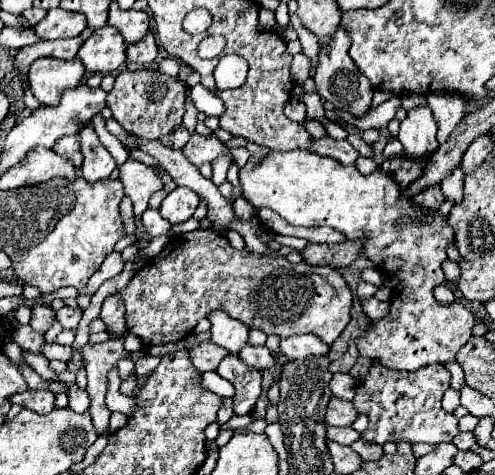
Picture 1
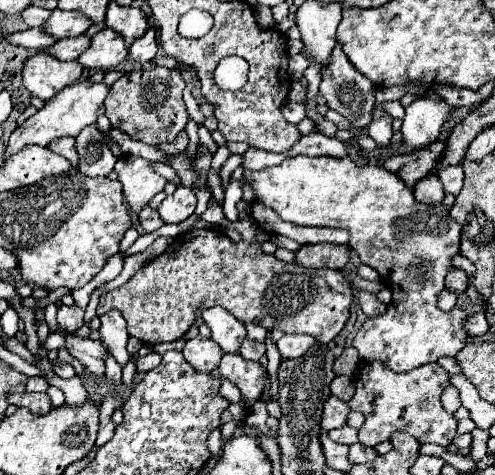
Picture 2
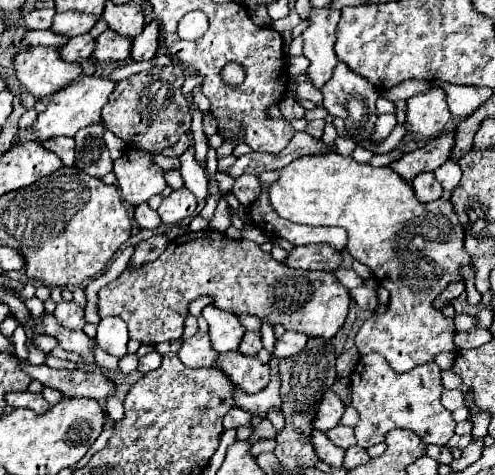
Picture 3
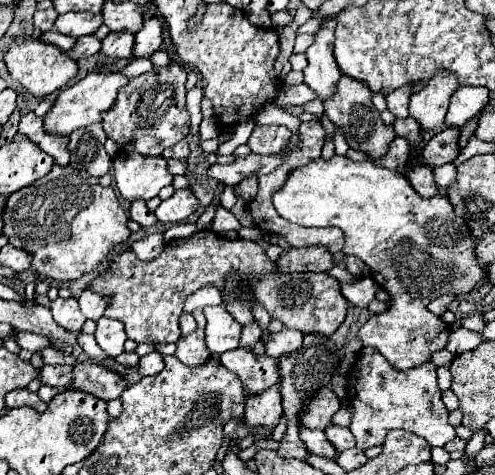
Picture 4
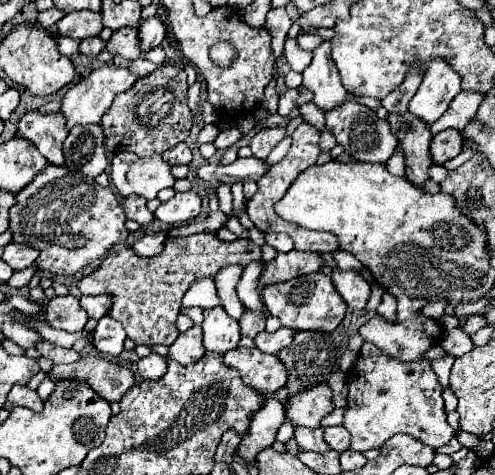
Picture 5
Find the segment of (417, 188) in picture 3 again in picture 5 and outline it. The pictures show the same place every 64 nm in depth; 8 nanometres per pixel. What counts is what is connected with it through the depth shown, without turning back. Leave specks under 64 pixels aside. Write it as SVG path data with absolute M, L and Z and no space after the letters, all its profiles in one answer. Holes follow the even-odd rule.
M388 114L388 124L392 134L398 138L402 150L404 150L404 164L406 164L406 178L422 188L428 180L428 168L432 166L430 158L430 142L432 132L428 126L418 120L414 114Z

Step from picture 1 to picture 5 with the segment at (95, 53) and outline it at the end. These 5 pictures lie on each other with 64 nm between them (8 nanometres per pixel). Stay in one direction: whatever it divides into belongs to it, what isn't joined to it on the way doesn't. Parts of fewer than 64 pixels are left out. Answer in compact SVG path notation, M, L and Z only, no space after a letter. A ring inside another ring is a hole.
M120 28L112 34L112 38L106 44L106 50L112 54L120 54L128 60L136 60L140 58L142 50L140 50L140 38L138 38L138 30L136 28Z

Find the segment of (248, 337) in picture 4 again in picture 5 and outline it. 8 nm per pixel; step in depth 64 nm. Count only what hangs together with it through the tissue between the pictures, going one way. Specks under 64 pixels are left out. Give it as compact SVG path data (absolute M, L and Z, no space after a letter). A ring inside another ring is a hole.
M246 310L240 318L240 330L242 330L242 336L248 336L248 338L254 338L256 334L260 334L264 330L264 322L266 322L266 316L264 312L252 312L252 310Z

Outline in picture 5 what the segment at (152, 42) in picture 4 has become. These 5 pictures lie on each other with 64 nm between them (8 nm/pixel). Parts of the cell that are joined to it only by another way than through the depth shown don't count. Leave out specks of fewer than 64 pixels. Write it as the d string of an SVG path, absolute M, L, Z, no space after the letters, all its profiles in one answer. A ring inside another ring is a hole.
M154 16L154 18L148 18L148 20L140 20L140 42L142 42L142 52L148 52L156 46L162 44L164 40L164 34L166 34L166 28L164 28L164 22L160 20L160 16Z

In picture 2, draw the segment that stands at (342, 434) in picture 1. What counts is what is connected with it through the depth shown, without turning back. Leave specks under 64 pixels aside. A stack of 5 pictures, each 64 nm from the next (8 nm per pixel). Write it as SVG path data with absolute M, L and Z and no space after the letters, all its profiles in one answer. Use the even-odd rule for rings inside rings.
M340 426L340 428L336 428L336 430L330 430L328 436L330 436L334 442L346 444L346 446L358 442L358 440L356 440L356 438L358 438L358 430L356 430L356 428L350 428L350 426Z

